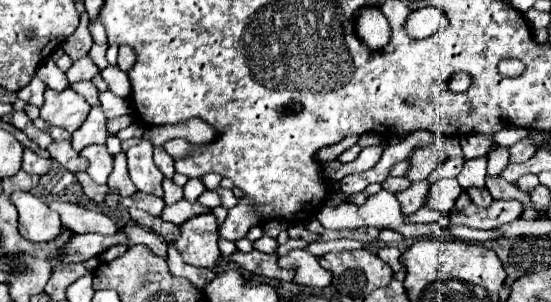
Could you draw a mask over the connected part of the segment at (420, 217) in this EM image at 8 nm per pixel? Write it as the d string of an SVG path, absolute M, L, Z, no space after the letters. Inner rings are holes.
M420 208L416 214L408 216L406 220L408 220L408 222L430 224L430 222L446 222L448 216L446 216L446 214L440 214L440 212L436 212L436 210L432 210L432 208Z

